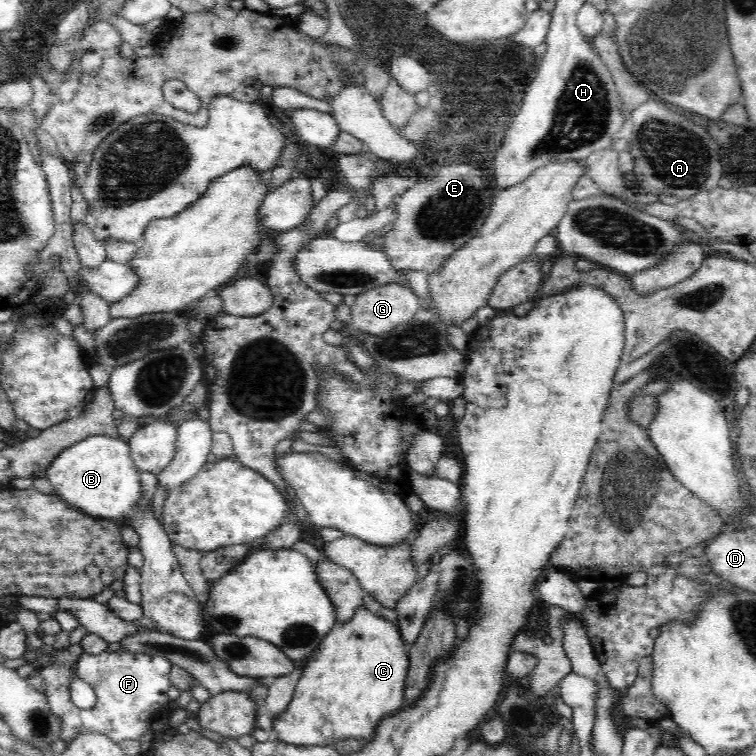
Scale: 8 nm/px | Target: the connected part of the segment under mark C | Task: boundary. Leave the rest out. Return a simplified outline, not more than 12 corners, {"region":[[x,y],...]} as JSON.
{"region":[[362,605],[303,661],[276,740],[366,742],[404,701],[398,626]]}

